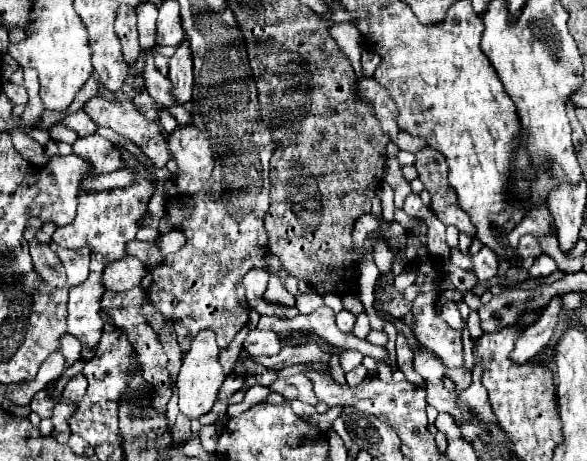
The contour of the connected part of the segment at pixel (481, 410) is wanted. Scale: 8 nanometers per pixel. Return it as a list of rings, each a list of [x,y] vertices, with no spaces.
[[[473,369],[473,383],[471,383],[465,391],[459,391],[457,401],[459,401],[461,405],[467,405],[469,409],[473,409],[473,413],[475,413],[483,423],[487,423],[489,427],[493,427],[495,415],[493,415],[493,409],[491,409],[491,405],[489,405],[487,389],[483,387],[479,375],[481,375],[481,369]]]

